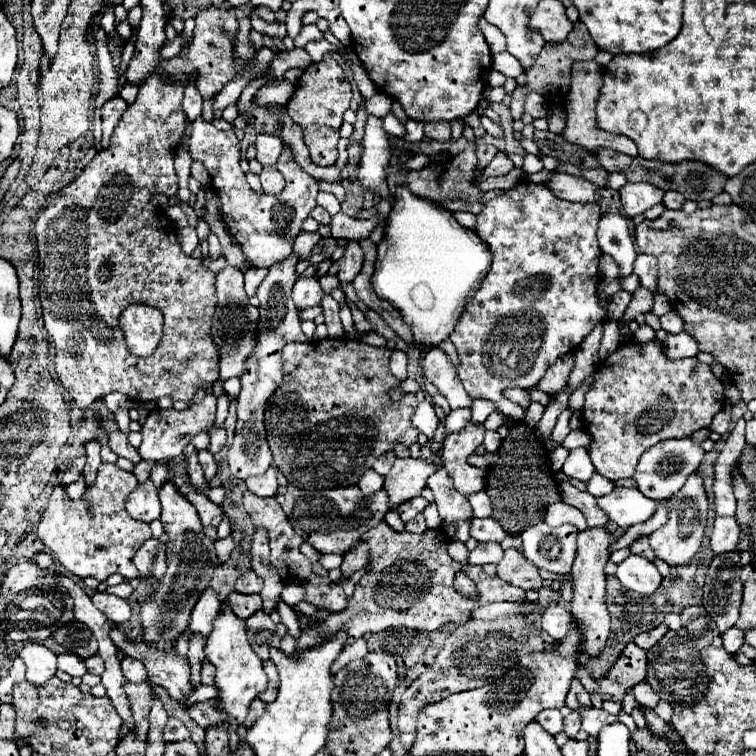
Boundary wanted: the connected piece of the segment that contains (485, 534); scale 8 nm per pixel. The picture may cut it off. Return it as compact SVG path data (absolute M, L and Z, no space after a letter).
M473 518L473 522L471 522L471 538L475 538L477 542L489 542L489 540L499 542L499 540L503 540L503 536L507 536L505 530L493 518L483 518L483 520Z

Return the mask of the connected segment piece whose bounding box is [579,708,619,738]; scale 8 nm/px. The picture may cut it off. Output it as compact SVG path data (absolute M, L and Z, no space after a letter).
M601 708L579 710L579 714L581 714L581 718L583 718L583 730L585 730L591 738L597 738L597 734L601 732L603 726L613 724L613 722L619 722L617 716L611 716L611 714L607 714L605 710L601 710Z

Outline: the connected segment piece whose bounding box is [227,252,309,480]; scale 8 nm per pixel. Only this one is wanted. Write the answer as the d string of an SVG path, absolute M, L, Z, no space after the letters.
M291 252L283 262L277 262L269 268L269 274L263 278L261 286L257 288L257 298L261 302L261 320L259 320L259 342L255 356L247 360L247 370L241 378L241 392L237 396L237 428L233 444L227 452L229 470L235 478L247 480L249 476L259 476L267 472L267 468L273 464L271 450L265 440L263 430L263 412L267 406L267 398L277 390L277 386L283 382L283 364L281 364L281 350L287 342L307 342L309 338L301 332L301 320L297 316L297 308L291 298L293 284L297 280L295 266L299 262L299 256Z

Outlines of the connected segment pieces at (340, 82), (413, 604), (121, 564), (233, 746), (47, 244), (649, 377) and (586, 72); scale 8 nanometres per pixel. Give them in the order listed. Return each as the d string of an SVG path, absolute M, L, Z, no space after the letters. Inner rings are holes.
M325 54L321 62L311 64L295 84L295 94L287 102L287 114L303 130L311 160L319 166L333 166L337 162L337 142L341 138L339 126L343 122L343 112L349 108L349 100L351 84L333 54Z
M381 522L375 528L371 528L369 532L365 532L361 536L361 542L367 542L369 554L371 554L371 562L367 566L365 578L359 580L353 598L349 598L347 610L343 610L339 614L329 614L313 630L303 632L299 636L299 640L297 640L297 646L295 646L293 654L299 656L303 650L321 646L323 642L327 642L327 638L333 638L339 630L347 632L347 644L353 644L365 632L381 632L381 630L387 630L391 626L407 626L407 628L413 628L413 630L433 632L433 630L441 628L447 622L467 622L469 620L467 598L463 594L459 594L455 590L455 586L453 586L453 578L459 572L465 572L473 580L473 584L475 584L475 588L479 592L477 600L483 600L483 604L489 604L489 602L525 602L525 592L523 590L519 590L519 588L503 582L501 578L485 578L483 570L477 568L477 566L463 566L463 564L455 562L447 554L449 538L441 530L427 530L423 534L411 534L411 532L401 532L399 534L399 532L391 530L387 526L387 522Z
M101 464L97 480L79 500L71 500L65 486L55 486L49 496L49 504L41 514L37 528L39 540L51 550L55 560L59 560L67 572L79 578L93 576L103 582L111 576L111 572L121 574L125 580L137 578L133 556L137 548L151 538L149 524L133 520L125 510L125 500L137 484L137 478L131 472L121 470L117 464Z
M227 604L221 608L221 612L217 614L217 618L213 622L213 632L207 638L205 656L217 668L215 682L213 682L213 686L219 690L217 710L223 710L227 714L225 722L227 722L227 730L229 730L229 750L235 752L239 746L239 738L237 738L235 730L243 724L249 704L257 698L259 692L263 692L267 688L267 676L263 672L261 658L251 650L251 646L247 642L245 622L241 618L237 618Z
M151 74L151 78L141 84L137 100L123 112L123 118L111 136L111 144L97 152L69 186L53 194L35 222L35 230L39 230L39 298L43 326L47 326L51 342L55 342L55 346L51 346L53 372L79 408L91 406L91 402L109 392L121 392L131 400L137 398L141 402L159 400L163 396L191 402L199 388L207 388L219 378L219 360L209 334L211 314L215 312L215 274L207 270L201 260L193 260L181 250L173 224L167 218L161 218L159 208L149 204L151 196L177 194L173 156L185 130L181 100L183 86L173 86L173 82L159 78L159 74ZM165 148L175 150L171 154L165 152ZM131 302L159 308L165 320L159 348L155 348L149 358L133 356L127 350L123 330L119 328L119 316ZM187 358L191 358L191 368L185 368Z
M651 340L645 346L637 346L633 342L619 346L619 350L611 354L611 358L601 362L597 370L597 380L585 396L583 424L593 438L589 446L589 456L595 470L609 480L631 478L641 454L647 448L667 438L683 438L691 436L695 430L709 428L713 416L723 408L723 384L713 376L711 368L707 364L701 364L697 358L669 360L659 344L659 340Z
M595 60L575 64L571 92L567 94L567 104L565 104L567 126L563 130L563 138L571 144L585 148L591 154L597 154L599 148L611 148L611 150L617 150L627 156L637 156L637 146L633 142L629 142L629 138L615 136L615 134L603 134L603 130L595 130L595 102L599 98L601 86L603 86L603 66L599 66Z

